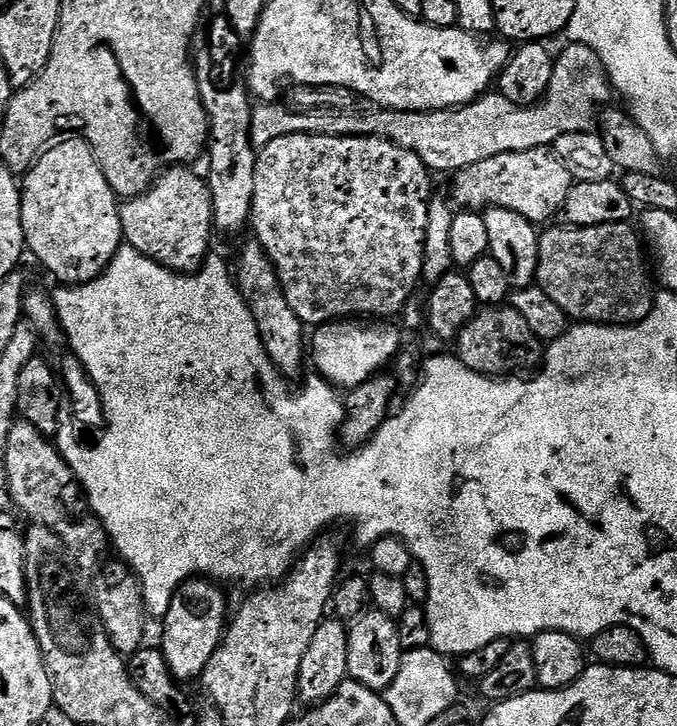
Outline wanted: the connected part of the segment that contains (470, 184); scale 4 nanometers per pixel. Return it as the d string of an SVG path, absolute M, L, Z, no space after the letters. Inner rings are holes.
M548 148L498 154L494 158L486 158L486 162L474 162L474 166L460 169L451 180L453 205L460 204L456 206L464 210L505 208L533 222L548 220L555 212L557 215L574 183L555 151Z

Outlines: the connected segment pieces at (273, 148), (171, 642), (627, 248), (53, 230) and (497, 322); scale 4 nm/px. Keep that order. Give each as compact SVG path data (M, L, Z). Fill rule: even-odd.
M290 134L286 138L274 138L274 142L257 151L250 228L256 231L255 243L263 248L278 274L286 302L290 302L290 310L298 314L304 325L319 326L345 318L392 318L402 312L404 304L416 292L416 283L421 283L424 274L424 239L428 229L428 206L433 199L431 178L430 170L416 152L406 150L399 143L386 142L373 136Z
M207 578L187 580L174 594L168 612L162 618L164 633L160 636L158 647L164 655L170 674L177 682L199 681L203 677L210 658L218 650L220 641L224 639L230 608L228 612L228 604L219 590L221 591L213 581Z
M628 222L599 224L585 228L559 227L548 228L545 232L543 229L539 233L540 245L538 246L535 287L543 290L550 298L550 302L558 302L558 306L562 306L564 313L576 322L631 326L644 321L652 313L654 280L650 275L649 265L646 263L641 233Z
M64 138L59 142L53 143L45 148L36 163L23 173L22 183L20 184L20 213L22 214L22 230L24 231L24 242L29 253L36 255L36 260L49 272L52 276L57 276L60 279L59 283L64 286L75 286L85 284L91 280L96 280L97 277L104 273L108 268L109 262L116 257L116 251L124 244L124 231L122 230L122 222L120 221L120 206L121 201L118 199L116 192L110 186L110 182L106 182L106 174L102 174L102 170L98 166L98 162L94 158L92 148L83 138Z
M484 306L472 320L457 333L454 341L455 355L466 367L483 376L504 378L509 374L524 374L527 368L541 367L546 351L545 345L526 326L522 314L511 306Z

